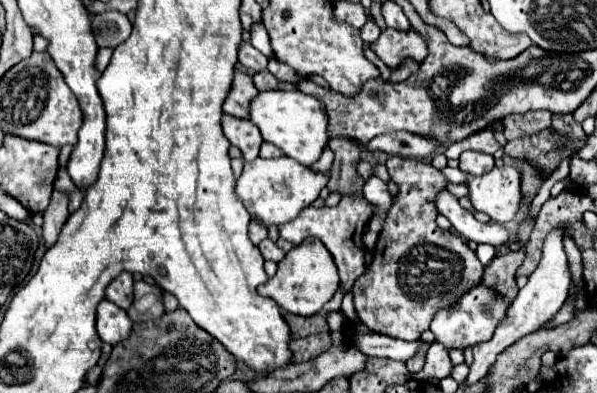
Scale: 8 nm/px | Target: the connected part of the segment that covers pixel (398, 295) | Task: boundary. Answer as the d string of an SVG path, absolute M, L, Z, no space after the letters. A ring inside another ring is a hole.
M388 158L386 168L388 168L390 178L394 178L398 186L398 194L394 196L394 202L384 218L372 262L362 274L362 278L354 282L354 308L360 320L372 332L386 334L400 340L418 340L420 334L428 330L430 320L434 318L438 310L452 306L454 302L458 302L462 294L466 294L466 290L482 282L484 266L458 234L444 232L436 226L434 196L438 190L442 190L448 184L448 180L440 174L440 170L420 160L410 160L410 158Z

